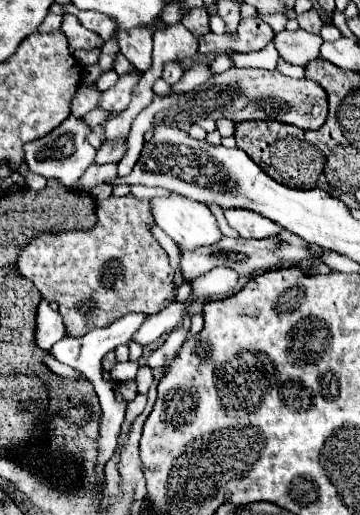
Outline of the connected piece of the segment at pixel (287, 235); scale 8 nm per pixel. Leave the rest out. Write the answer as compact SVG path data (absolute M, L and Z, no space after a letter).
M282 231L278 237L266 237L266 239L244 239L244 237L224 237L220 243L216 245L204 245L198 247L196 251L182 251L182 275L186 281L204 275L206 271L214 269L216 265L224 265L224 267L232 267L236 269L240 275L258 275L270 269L282 269L282 267L290 267L296 265L300 261L320 261L320 255L324 253L324 247L306 243L304 239L298 239L298 235L290 233L290 231Z

